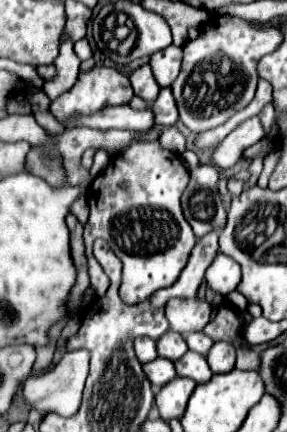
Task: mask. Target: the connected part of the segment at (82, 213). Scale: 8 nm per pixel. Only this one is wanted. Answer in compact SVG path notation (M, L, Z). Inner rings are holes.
M80 197L80 199L70 207L70 211L76 213L76 217L80 219L82 225L88 221L88 205L86 205L86 199L84 199L84 197Z

